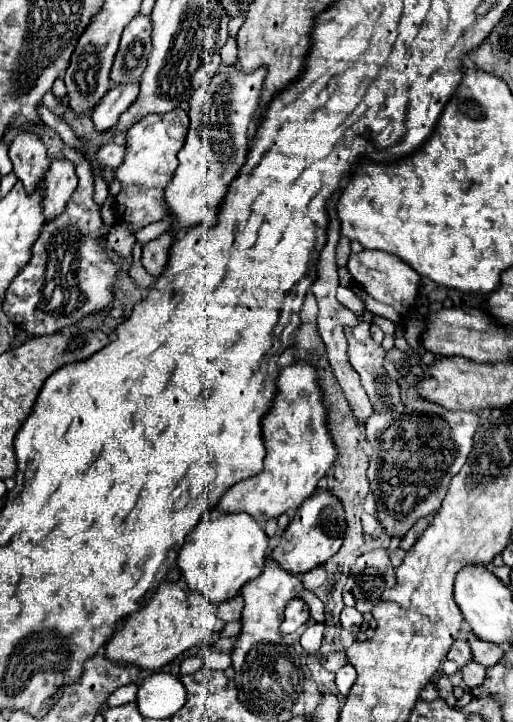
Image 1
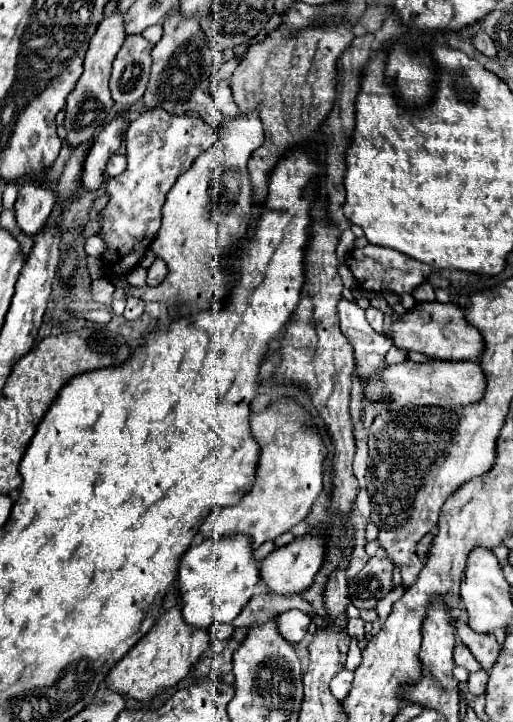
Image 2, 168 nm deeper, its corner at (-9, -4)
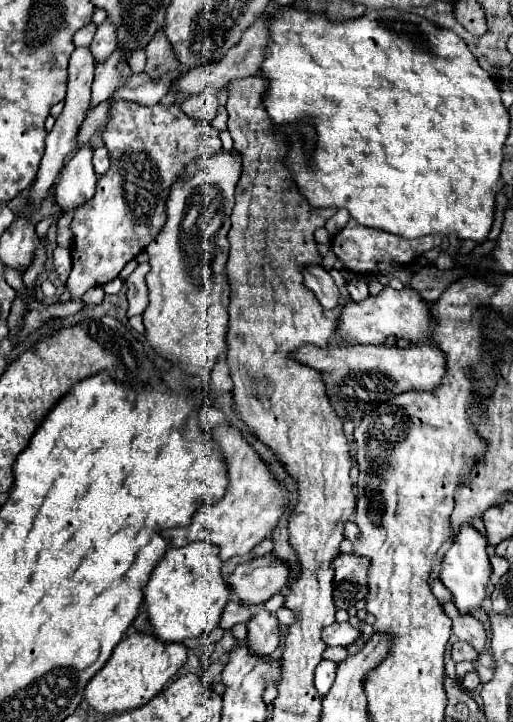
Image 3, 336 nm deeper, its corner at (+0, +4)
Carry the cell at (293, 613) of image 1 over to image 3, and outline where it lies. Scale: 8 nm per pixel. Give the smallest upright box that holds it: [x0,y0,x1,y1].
[247,609,279,657]

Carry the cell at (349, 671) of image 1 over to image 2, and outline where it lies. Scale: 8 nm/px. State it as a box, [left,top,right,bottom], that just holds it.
[330,669,354,701]

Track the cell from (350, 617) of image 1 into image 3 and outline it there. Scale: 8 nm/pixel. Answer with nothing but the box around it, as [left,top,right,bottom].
[323,623,363,645]

